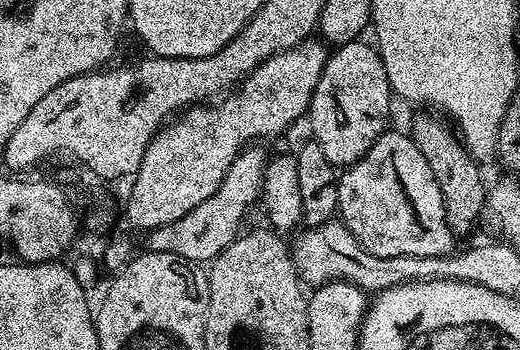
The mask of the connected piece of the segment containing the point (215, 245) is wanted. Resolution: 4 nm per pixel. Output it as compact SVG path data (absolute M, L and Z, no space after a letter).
M249 145L240 151L238 157L231 163L230 169L227 170L222 185L206 201L195 206L194 209L188 210L178 221L171 222L170 225L156 227L155 230L147 232L145 248L154 252L178 253L179 256L186 257L192 263L208 263L215 259L222 249L228 247L236 239L241 232L242 226L240 227L240 225L246 213L261 198L268 153L265 153L260 147L263 146Z

